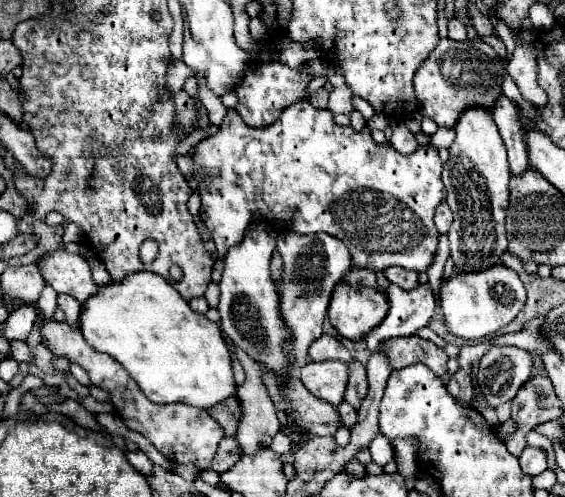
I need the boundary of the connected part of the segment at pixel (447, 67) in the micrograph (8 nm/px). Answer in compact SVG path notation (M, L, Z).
M440 39L436 49L424 61L414 75L414 89L420 103L420 113L434 119L440 127L452 129L458 123L460 113L470 107L482 107L492 111L502 95L502 81L506 73L508 57L500 55L498 63L468 43L452 39Z

